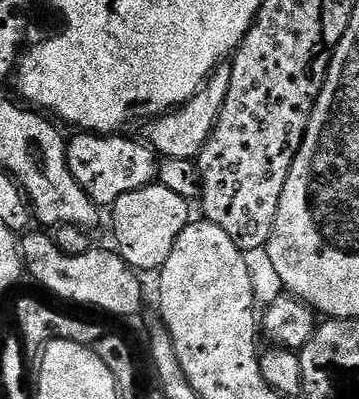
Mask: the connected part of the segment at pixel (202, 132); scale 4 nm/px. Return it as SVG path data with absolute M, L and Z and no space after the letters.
M224 63L218 65L211 76L207 78L206 85L199 90L198 95L189 99L177 109L164 113L146 122L146 144L155 150L160 158L172 157L173 159L195 159L205 147L209 135L219 118L221 107L225 103L225 95L229 95L229 79L231 78L231 66Z

